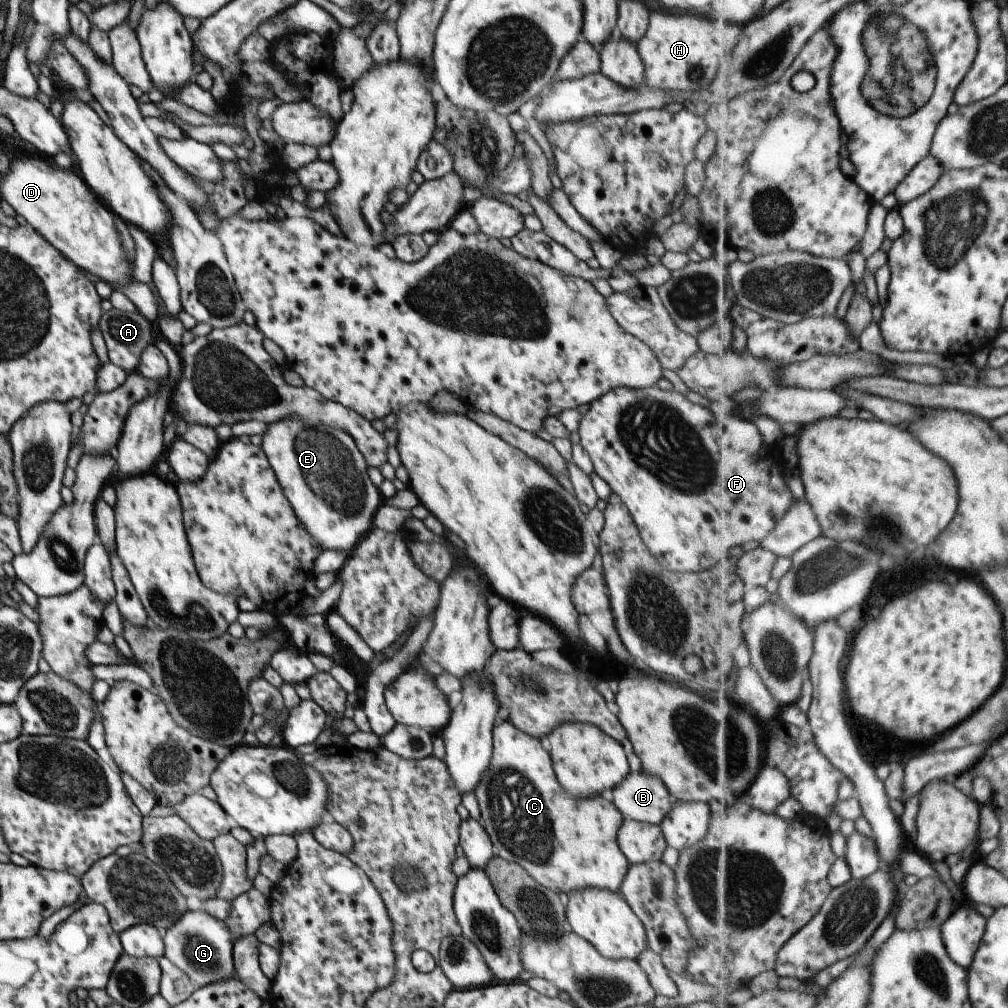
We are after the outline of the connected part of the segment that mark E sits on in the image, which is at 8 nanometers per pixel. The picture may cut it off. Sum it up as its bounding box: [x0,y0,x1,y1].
[261,416,383,555]

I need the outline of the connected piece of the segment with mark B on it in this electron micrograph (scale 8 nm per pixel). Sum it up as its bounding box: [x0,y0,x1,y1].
[612,771,670,826]

